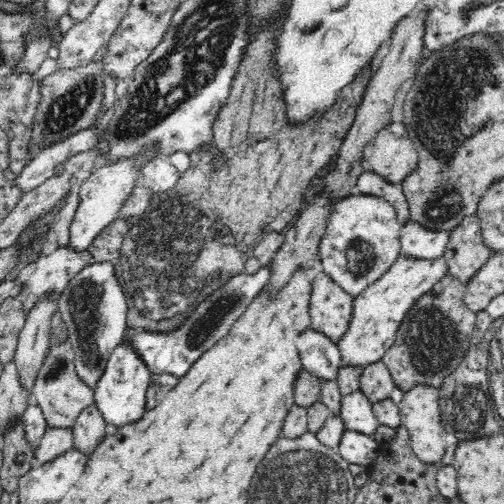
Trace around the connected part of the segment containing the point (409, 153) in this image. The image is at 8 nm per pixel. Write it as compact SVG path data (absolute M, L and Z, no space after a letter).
M400 122L379 130L366 151L366 167L392 184L398 185L418 167L419 152Z

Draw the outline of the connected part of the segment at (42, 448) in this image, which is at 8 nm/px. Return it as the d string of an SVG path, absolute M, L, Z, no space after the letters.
M50 427L35 444L35 463L53 461L63 452L72 449L72 446L72 429L70 427Z

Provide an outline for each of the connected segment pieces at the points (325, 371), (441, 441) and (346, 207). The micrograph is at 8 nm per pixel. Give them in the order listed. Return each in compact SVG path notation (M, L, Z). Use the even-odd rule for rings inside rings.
M312 328L302 330L298 338L294 338L299 347L303 368L319 379L335 380L342 367L339 348L325 334Z
M418 384L406 390L401 402L397 404L401 416L400 425L408 431L411 449L422 462L428 464L440 464L447 447L445 440L448 432L441 422L439 400L439 388Z
M353 193L338 200L318 248L324 272L348 294L358 296L398 260L401 228L406 223L398 221L393 204L379 196Z

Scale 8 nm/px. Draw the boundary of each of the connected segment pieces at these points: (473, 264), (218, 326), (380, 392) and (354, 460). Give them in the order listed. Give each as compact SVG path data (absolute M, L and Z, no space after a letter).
M469 215L451 230L443 257L449 273L466 285L492 254L484 244L478 216Z
M265 265L255 273L242 272L231 277L224 286L213 290L174 330L165 333L139 330L130 339L135 352L148 365L151 373L184 376L192 362L196 362L208 348L212 348L222 336L225 337L230 332L232 325L264 289L266 282L270 280L270 272L270 265Z
M382 361L372 363L362 370L359 389L370 399L370 402L389 398L394 387L395 382L386 363Z
M345 430L338 444L338 451L348 464L359 464L367 468L374 462L374 456L378 456L378 442L374 441L372 435Z

